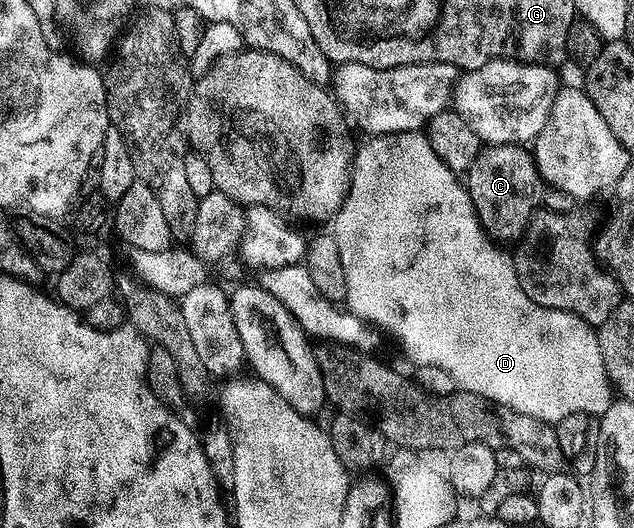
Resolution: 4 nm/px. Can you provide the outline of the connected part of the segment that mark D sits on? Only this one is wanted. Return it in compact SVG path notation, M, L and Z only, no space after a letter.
M399 131L397 135L378 135L367 140L369 143L359 144L358 150L355 152L352 161L352 181L348 184L348 198L344 201L342 208L342 220L336 221L331 224L330 234L338 241L338 253L342 257L342 270L346 272L346 297L344 303L347 310L351 311L353 315L361 320L369 328L375 329L377 327L380 331L385 331L398 346L404 350L404 355L408 359L413 359L413 364L416 365L438 365L438 369L444 369L446 373L450 373L450 377L454 377L457 388L461 391L469 391L475 395L481 395L486 397L495 403L497 407L509 407L514 409L518 413L526 413L526 417L534 417L535 419L541 419L543 423L557 424L561 423L566 417L570 417L574 413L582 413L583 415L590 415L593 417L599 417L606 413L606 409L610 409L610 405L614 401L614 388L612 383L608 379L606 373L606 365L602 361L602 349L598 345L598 337L596 331L586 321L582 321L582 317L578 317L574 313L569 311L563 311L562 309L550 309L549 307L543 307L538 305L534 301L530 301L530 297L526 297L526 293L522 289L522 285L518 281L516 276L516 265L511 254L508 255L503 251L501 244L493 240L492 236L485 230L483 224L480 223L480 218L476 215L474 205L470 201L470 193L467 186L462 182L461 176L457 172L451 171L445 163L443 163L438 157L438 153L434 153L434 149L430 149L430 141L427 134L420 131Z

